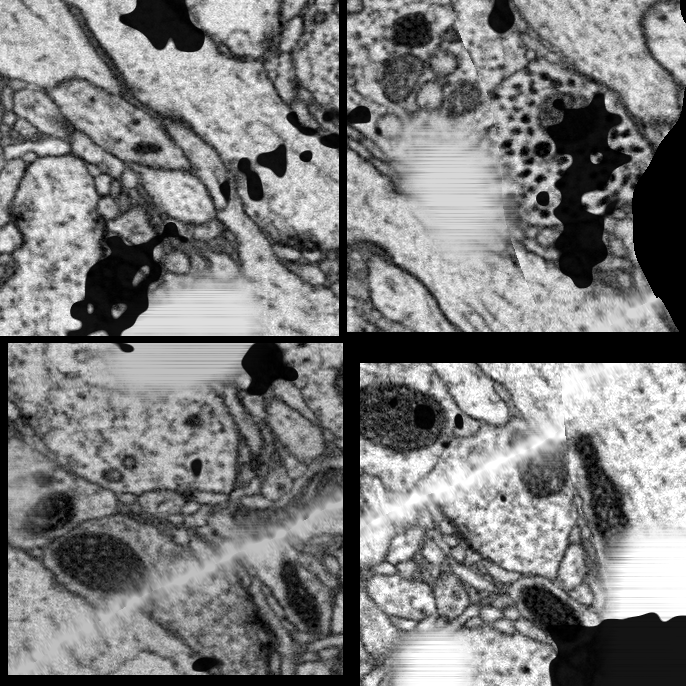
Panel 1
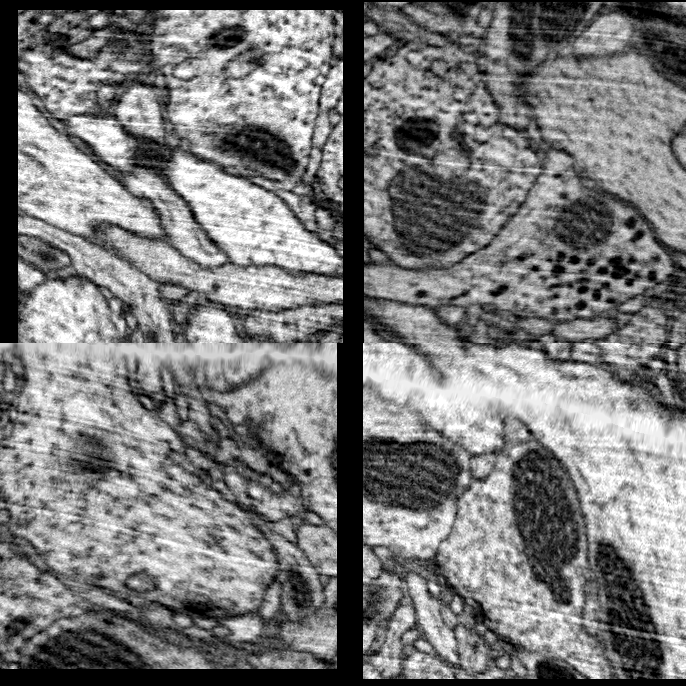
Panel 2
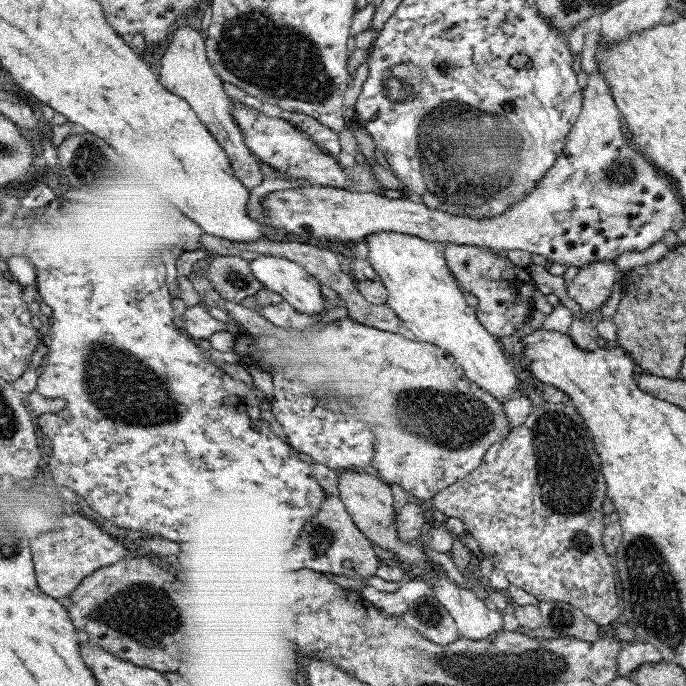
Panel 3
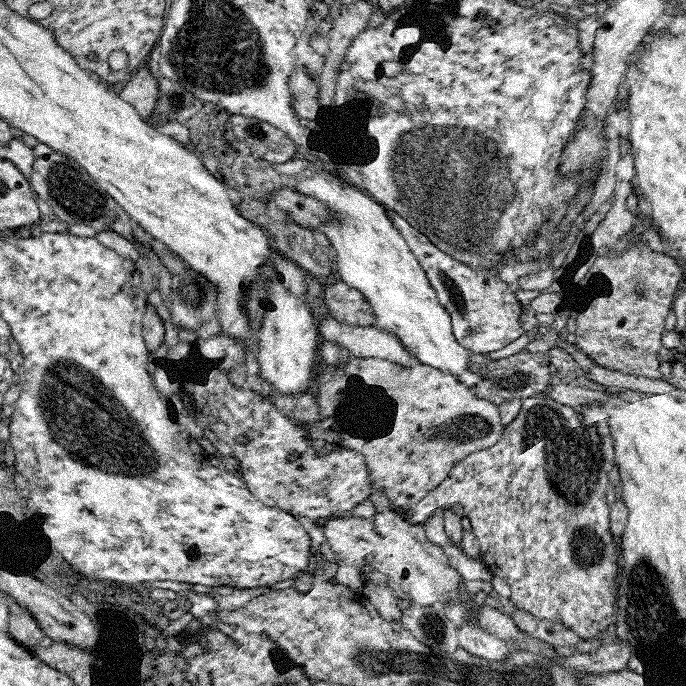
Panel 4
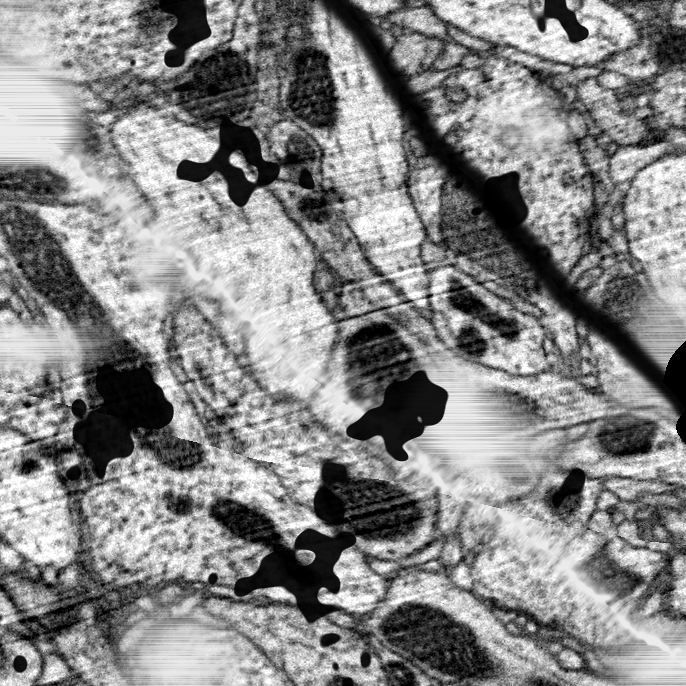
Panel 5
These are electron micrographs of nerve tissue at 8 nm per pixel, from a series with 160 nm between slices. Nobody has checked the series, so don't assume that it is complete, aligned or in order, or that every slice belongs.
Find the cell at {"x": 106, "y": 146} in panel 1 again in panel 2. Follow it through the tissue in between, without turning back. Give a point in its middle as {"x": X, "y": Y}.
{"x": 570, "y": 256}

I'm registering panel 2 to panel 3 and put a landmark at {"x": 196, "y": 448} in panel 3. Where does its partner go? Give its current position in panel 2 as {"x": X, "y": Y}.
{"x": 156, "y": 512}

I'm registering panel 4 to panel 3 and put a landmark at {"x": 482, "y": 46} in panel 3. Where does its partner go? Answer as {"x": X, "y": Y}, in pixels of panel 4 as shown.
{"x": 464, "y": 68}

